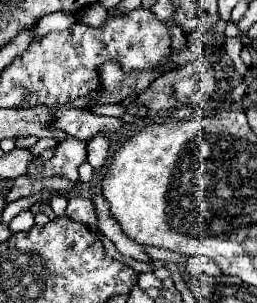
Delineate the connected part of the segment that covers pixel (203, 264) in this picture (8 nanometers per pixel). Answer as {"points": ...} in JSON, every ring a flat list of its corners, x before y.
{"points":[[203,256,191,258,187,268,189,268,189,272,191,272,191,274,195,274,195,276,201,276,201,274,219,276,219,274,221,274,221,270,217,268,217,264,213,264,213,260,209,260,209,258,203,258]]}

